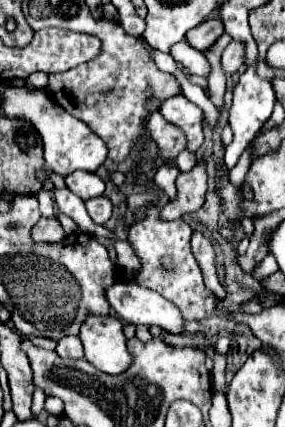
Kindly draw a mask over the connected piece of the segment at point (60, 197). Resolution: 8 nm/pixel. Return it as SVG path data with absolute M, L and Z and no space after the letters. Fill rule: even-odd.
M58 187L53 189L53 195L57 209L60 209L62 213L66 213L66 215L70 215L78 223L80 231L96 235L96 237L114 237L112 231L108 231L106 227L100 227L100 225L92 223L92 219L86 213L84 201L80 197L72 195L72 191Z

